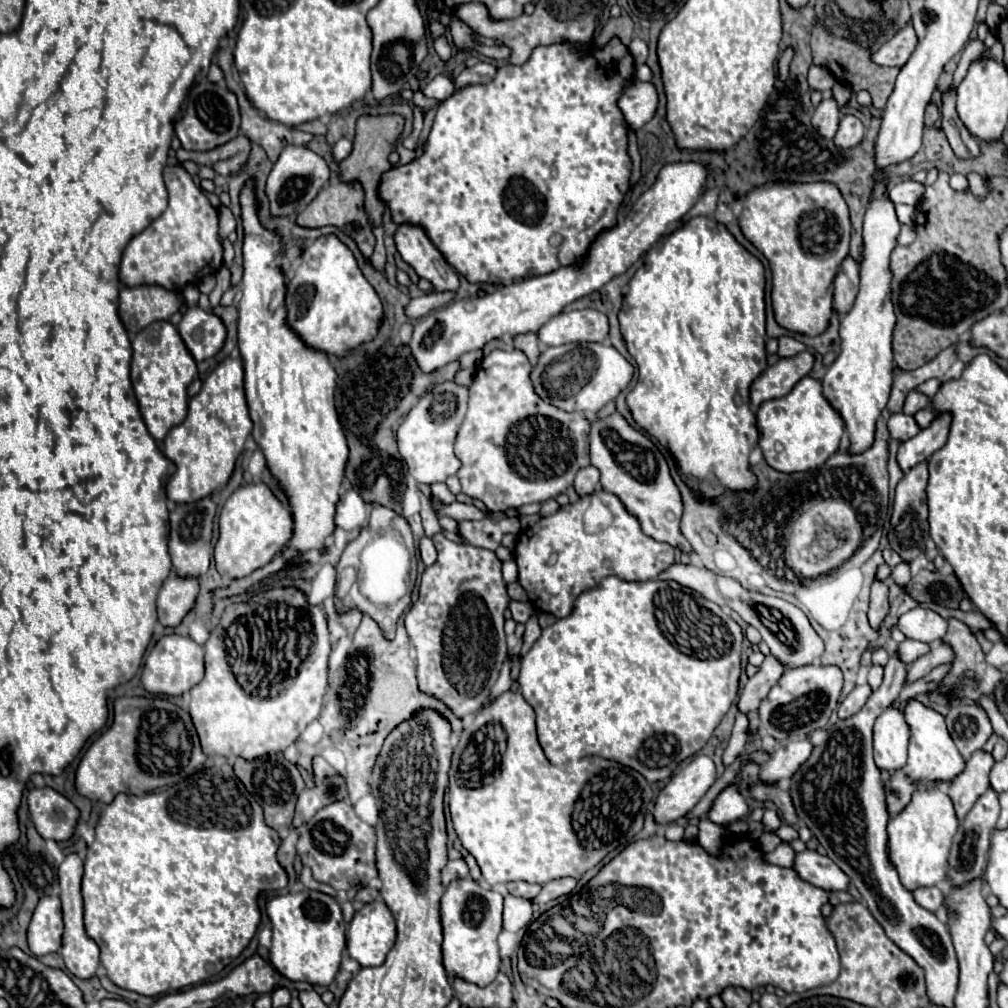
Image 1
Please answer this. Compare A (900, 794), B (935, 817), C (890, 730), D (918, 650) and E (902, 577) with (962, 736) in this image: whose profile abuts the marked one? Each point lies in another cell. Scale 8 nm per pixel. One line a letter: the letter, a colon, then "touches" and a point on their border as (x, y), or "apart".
A: touches (953, 739)
B: apart
C: apart
D: apart
E: apart

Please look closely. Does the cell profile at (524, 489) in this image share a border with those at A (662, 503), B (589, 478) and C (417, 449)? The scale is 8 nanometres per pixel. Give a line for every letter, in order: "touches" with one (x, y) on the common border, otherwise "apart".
A: touches (588, 440)
B: touches (577, 472)
C: touches (458, 430)

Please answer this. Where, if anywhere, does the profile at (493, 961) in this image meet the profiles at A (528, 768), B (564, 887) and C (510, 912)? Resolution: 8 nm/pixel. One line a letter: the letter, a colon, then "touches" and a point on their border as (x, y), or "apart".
A: touches (489, 886)
B: apart
C: touches (502, 898)

